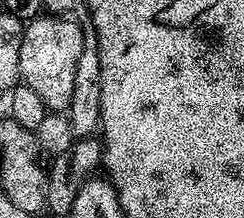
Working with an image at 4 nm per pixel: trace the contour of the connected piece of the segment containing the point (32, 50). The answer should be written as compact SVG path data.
M39 16L25 23L20 40L20 82L40 95L47 111L69 110L72 88L76 85L76 60L80 60L81 47L80 28L66 18Z

